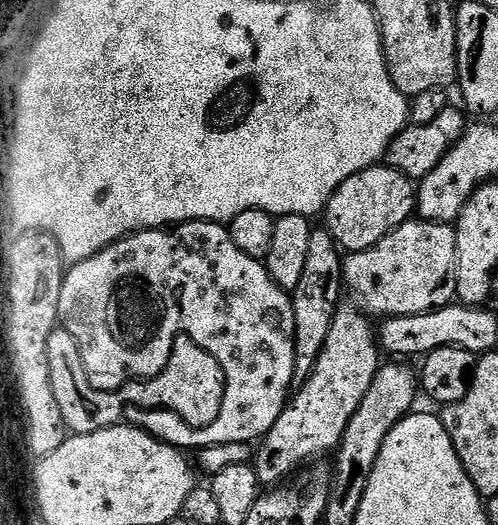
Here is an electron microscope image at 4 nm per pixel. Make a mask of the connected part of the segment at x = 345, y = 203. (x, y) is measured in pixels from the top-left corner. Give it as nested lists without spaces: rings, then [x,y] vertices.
[[[377,164],[350,176],[334,192],[322,215],[326,229],[344,252],[355,252],[376,246],[391,232],[413,217],[417,187],[413,179],[402,176],[386,164]]]

